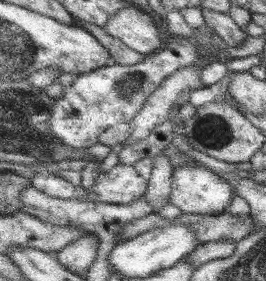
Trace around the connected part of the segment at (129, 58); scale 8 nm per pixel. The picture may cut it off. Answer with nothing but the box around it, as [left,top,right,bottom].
[75,20,145,66]

